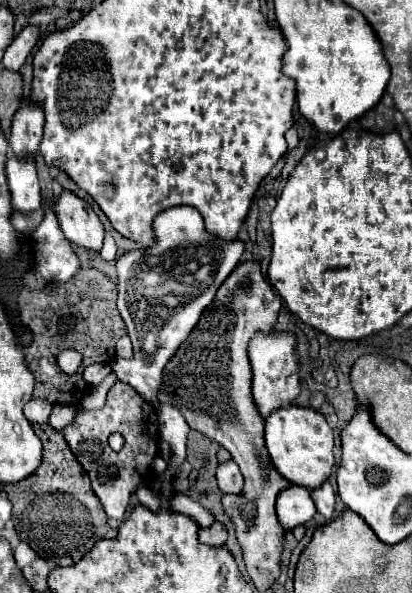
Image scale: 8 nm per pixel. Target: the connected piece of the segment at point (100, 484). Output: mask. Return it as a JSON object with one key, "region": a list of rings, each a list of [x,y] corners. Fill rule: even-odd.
{"region":[[[115,381],[115,385],[107,393],[103,409],[77,411],[73,423],[67,425],[61,433],[77,461],[89,473],[91,487],[103,503],[105,513],[115,521],[123,521],[129,511],[131,495],[153,479],[153,471],[149,465],[153,457],[159,453],[159,419],[155,407],[149,405],[133,387],[127,387],[127,383]],[[111,433],[121,433],[125,439],[125,445],[119,453],[115,453],[107,443],[107,437]]]}

